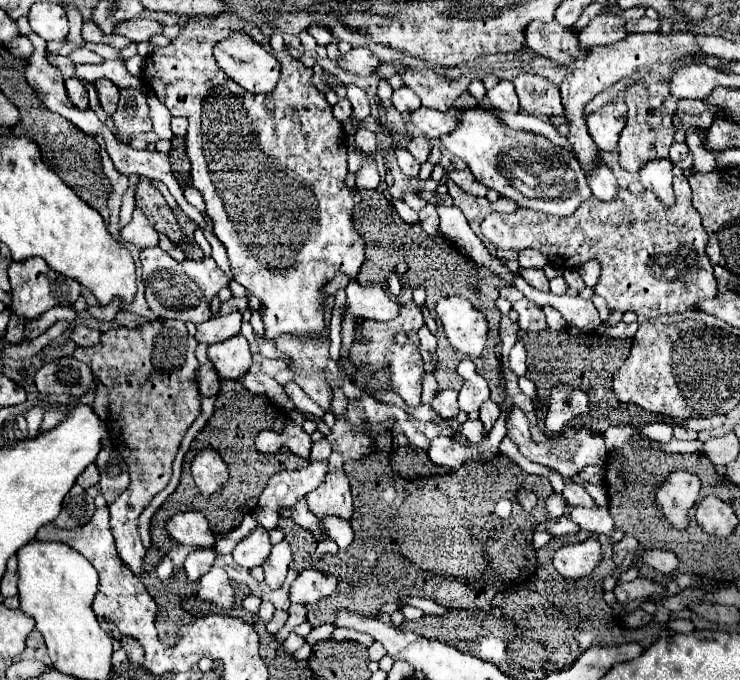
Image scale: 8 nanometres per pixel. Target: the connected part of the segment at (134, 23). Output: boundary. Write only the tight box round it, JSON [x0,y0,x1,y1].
[116,18,162,42]

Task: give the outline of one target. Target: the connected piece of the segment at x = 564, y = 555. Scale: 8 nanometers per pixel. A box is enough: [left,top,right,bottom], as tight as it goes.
[554,538,602,580]

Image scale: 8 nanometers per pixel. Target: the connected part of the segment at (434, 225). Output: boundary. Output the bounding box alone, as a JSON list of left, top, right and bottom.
[418,204,440,236]

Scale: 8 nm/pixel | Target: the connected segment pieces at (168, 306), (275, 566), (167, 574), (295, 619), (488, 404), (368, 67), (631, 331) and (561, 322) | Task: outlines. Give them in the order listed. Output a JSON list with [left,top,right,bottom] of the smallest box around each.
[[140,248,230,322],[262,540,292,590],[158,555,174,582],[276,604,306,640],[480,400,500,430],[338,48,384,78],[596,322,638,340],[542,306,566,332]]

